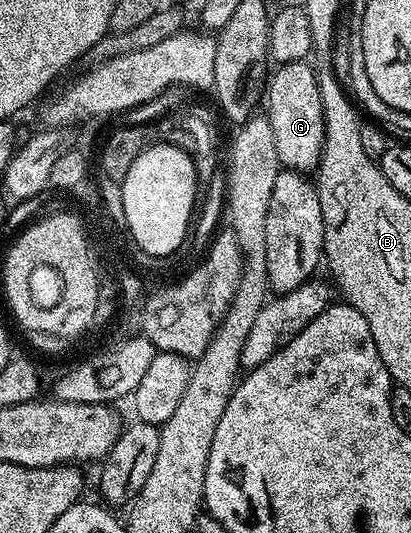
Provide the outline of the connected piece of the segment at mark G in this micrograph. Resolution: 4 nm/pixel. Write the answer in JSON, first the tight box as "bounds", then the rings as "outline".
{"bounds":[264,60,324,171],"outline":[[[305,60],[284,63],[276,70],[278,71],[274,75],[269,75],[268,85],[264,90],[264,113],[272,124],[278,161],[288,170],[317,171],[324,144],[324,110],[320,104],[315,67]]]}

